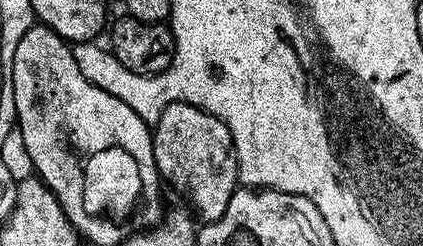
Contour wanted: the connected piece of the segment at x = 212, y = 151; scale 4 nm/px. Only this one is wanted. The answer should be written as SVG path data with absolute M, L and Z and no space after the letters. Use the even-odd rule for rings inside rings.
M184 101L168 104L153 128L152 146L161 178L189 195L193 214L205 224L217 221L239 184L239 165L229 128L216 116Z

